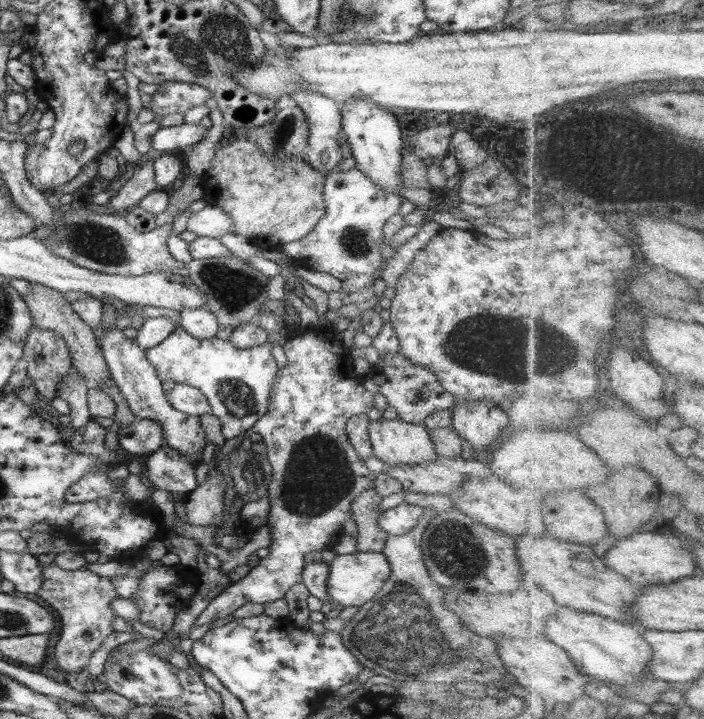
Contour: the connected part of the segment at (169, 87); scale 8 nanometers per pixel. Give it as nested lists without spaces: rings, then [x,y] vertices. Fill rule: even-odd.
[[[164,82],[159,85],[156,94],[151,96],[151,102],[143,107],[160,116],[173,112],[185,114],[189,108],[206,105],[211,97],[210,90],[190,82]]]

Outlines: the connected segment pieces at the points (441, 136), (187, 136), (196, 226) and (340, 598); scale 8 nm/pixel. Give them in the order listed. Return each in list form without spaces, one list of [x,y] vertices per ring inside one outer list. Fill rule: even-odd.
[[[438,124],[434,128],[420,130],[412,136],[412,146],[421,156],[431,157],[436,162],[442,162],[444,156],[451,154],[450,139],[452,139],[454,131],[456,131],[454,126],[450,126],[450,124]]]
[[[181,124],[175,127],[160,127],[152,136],[151,147],[154,152],[164,155],[164,153],[179,153],[183,149],[190,147],[206,136],[210,127],[204,124]]]
[[[206,206],[188,218],[186,230],[199,237],[219,239],[222,235],[232,233],[232,218],[224,212],[222,207]]]
[[[356,551],[354,554],[337,555],[329,566],[328,594],[334,602],[344,606],[365,605],[372,600],[391,575],[391,566],[386,557],[380,552]]]

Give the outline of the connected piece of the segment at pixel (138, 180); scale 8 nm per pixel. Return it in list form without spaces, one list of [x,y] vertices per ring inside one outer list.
[[[144,159],[140,163],[140,167],[134,169],[132,178],[106,204],[106,212],[126,216],[127,211],[138,206],[148,193],[158,189],[154,163],[152,162],[152,160]]]

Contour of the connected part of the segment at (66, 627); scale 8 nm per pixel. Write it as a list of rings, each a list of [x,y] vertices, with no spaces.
[[[54,562],[49,566],[41,566],[44,579],[37,595],[52,606],[52,612],[58,612],[62,626],[60,639],[54,646],[57,668],[64,674],[85,671],[92,653],[99,652],[102,643],[114,632],[112,621],[117,616],[110,608],[110,601],[119,595],[109,578],[94,574],[86,568],[64,570]]]

